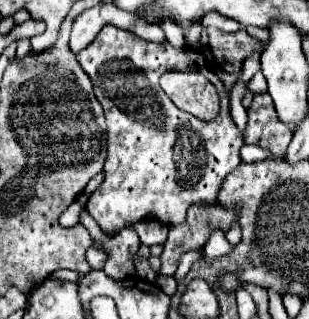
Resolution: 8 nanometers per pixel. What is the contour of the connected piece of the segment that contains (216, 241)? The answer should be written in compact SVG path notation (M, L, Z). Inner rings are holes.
M214 230L214 234L210 234L210 238L206 242L204 256L206 258L218 258L218 256L226 256L230 250L232 250L232 244L226 240L222 230Z

